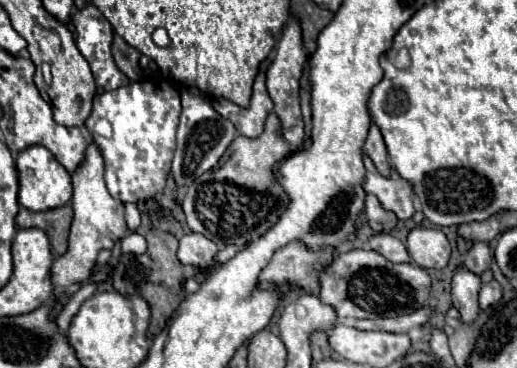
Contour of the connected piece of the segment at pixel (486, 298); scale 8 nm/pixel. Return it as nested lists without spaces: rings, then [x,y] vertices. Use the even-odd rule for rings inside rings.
[[[491,279],[485,285],[481,285],[481,291],[479,291],[479,305],[481,305],[481,309],[489,309],[499,299],[501,299],[501,285],[495,279]]]

